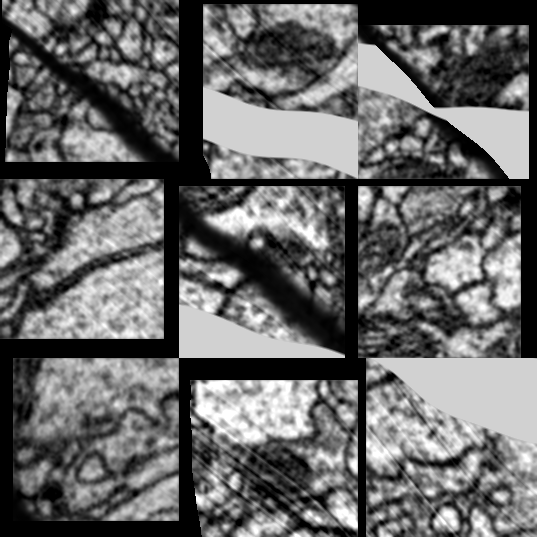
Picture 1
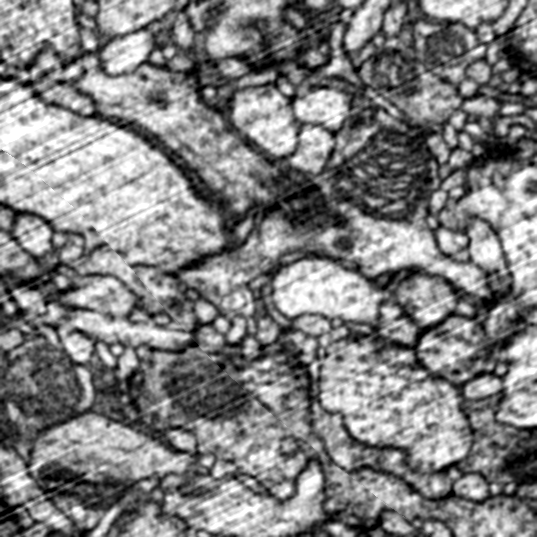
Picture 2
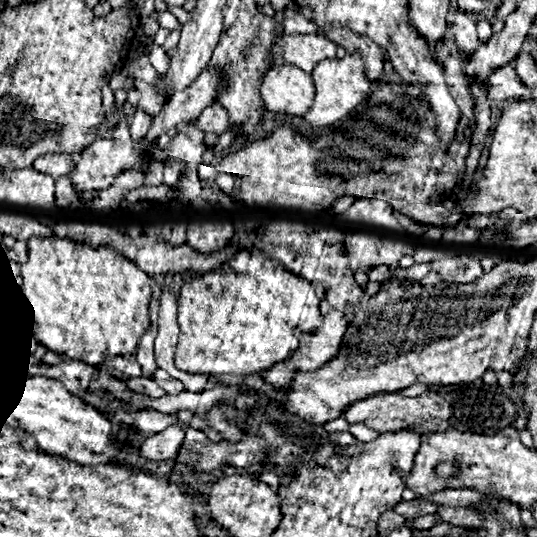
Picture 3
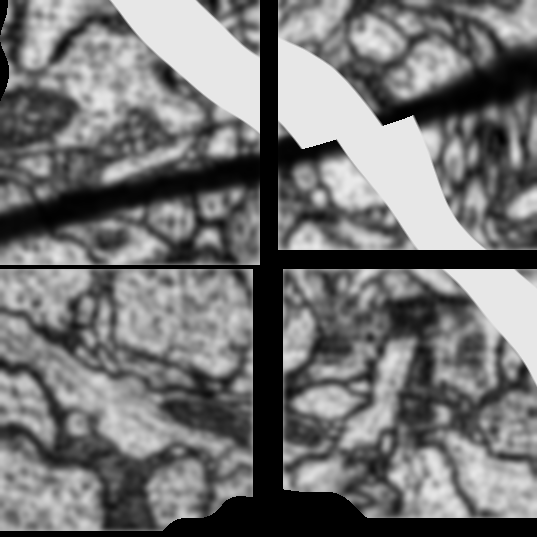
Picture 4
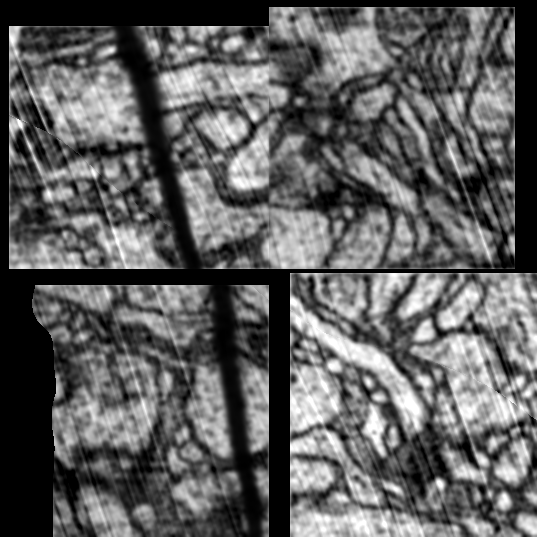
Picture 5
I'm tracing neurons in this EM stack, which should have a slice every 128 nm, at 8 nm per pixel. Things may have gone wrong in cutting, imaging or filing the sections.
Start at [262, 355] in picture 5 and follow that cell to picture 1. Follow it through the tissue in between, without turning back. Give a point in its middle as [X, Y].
[141, 475]

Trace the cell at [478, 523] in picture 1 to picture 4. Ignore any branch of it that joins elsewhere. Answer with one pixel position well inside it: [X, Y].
[509, 489]

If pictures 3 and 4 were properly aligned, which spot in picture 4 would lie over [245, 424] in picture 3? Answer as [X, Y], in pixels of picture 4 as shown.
[183, 414]

